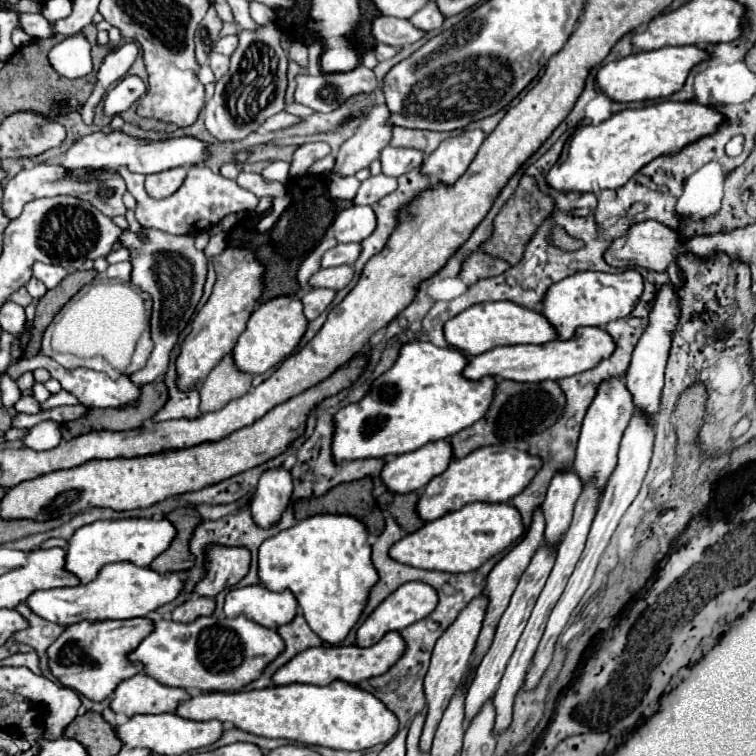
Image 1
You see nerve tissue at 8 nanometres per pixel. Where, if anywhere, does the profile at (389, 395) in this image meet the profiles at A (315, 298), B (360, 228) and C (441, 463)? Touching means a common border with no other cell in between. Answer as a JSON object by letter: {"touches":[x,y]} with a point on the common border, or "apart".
{"A":"apart","B":"apart","C":{"touches":[417,448]}}

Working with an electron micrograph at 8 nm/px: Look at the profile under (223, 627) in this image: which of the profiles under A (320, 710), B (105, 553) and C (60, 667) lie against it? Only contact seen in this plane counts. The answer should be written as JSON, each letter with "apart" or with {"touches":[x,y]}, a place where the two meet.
{"A":{"touches":[219,690]},"B":"apart","C":{"touches":[136,648]}}

